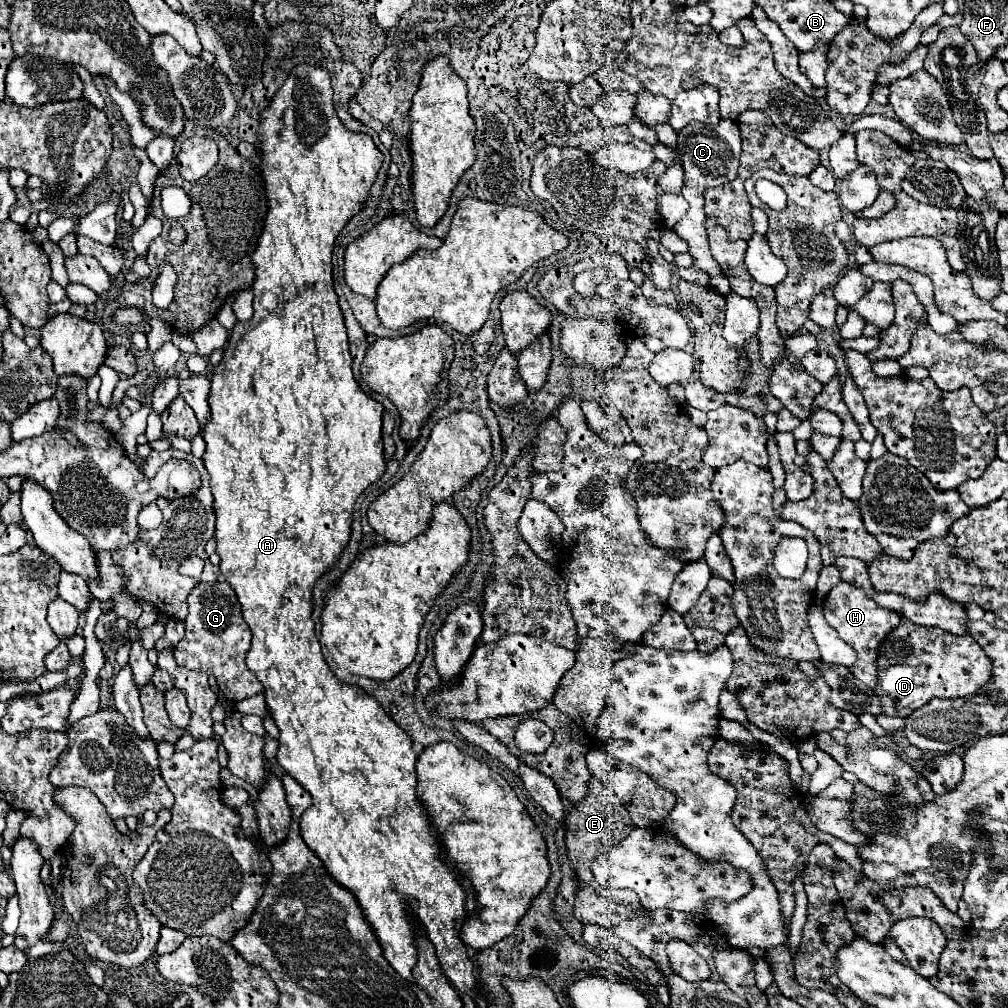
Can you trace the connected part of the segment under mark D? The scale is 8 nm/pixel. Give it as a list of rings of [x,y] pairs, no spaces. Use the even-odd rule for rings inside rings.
[[[901,620],[899,626],[885,636],[877,656],[877,698],[885,716],[907,718],[913,710],[925,706],[931,698],[969,698],[975,694],[985,694],[985,684],[993,678],[993,660],[985,656],[983,648],[973,640],[973,636],[955,636],[941,632],[941,628],[921,628],[909,620]]]

